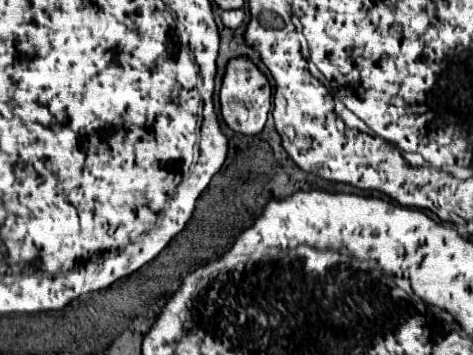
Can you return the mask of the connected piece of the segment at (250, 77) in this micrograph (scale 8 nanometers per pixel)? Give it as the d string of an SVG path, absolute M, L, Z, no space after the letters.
M245 55L233 57L225 69L219 101L221 101L221 115L233 131L257 135L265 127L267 115L271 111L271 83L249 57Z

